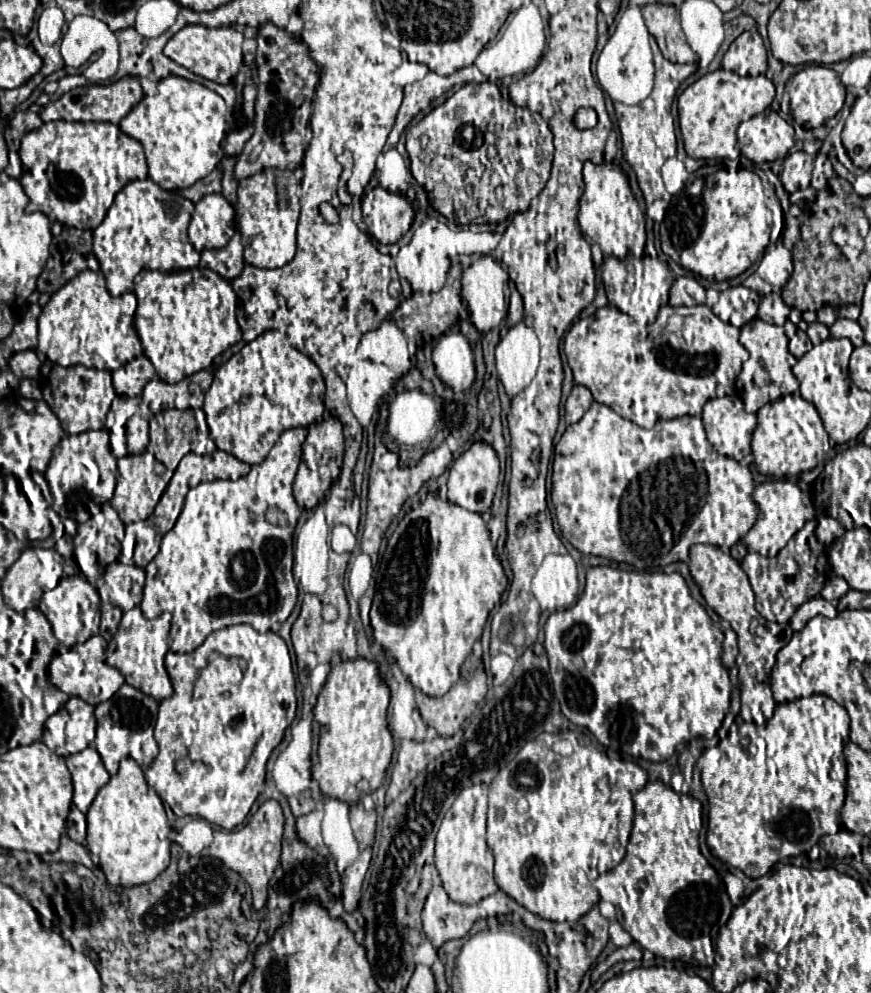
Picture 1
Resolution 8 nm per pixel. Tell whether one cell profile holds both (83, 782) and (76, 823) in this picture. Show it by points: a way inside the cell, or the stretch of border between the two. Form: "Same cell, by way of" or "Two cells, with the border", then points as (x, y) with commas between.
Two cells, with the border (73, 805), (76, 806), (76, 808), (80, 810), (80, 812), (83, 812), (86, 815)

